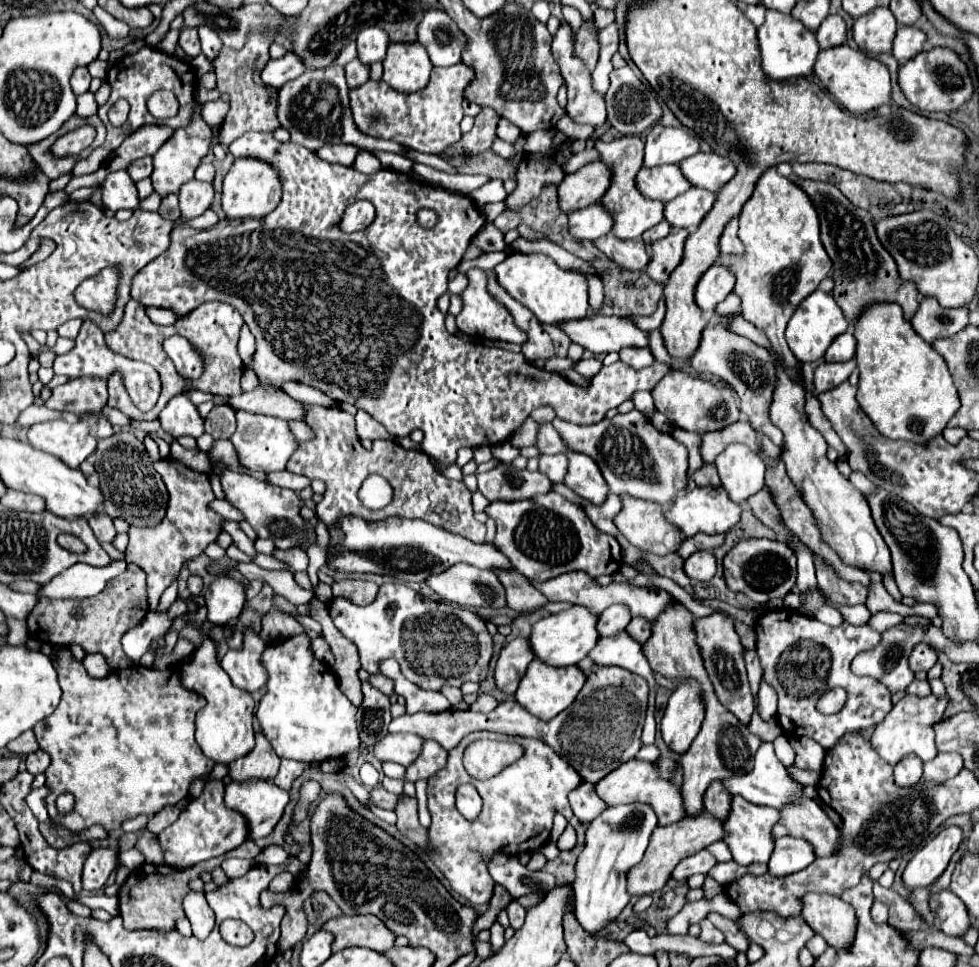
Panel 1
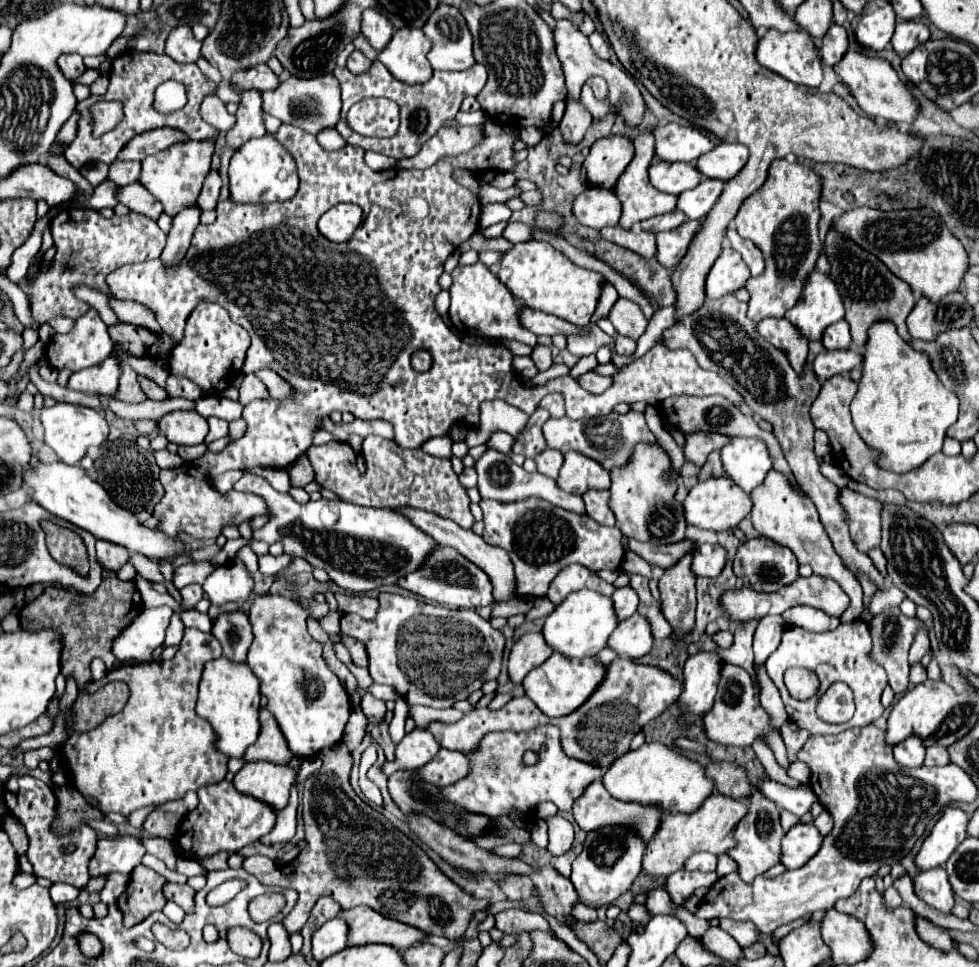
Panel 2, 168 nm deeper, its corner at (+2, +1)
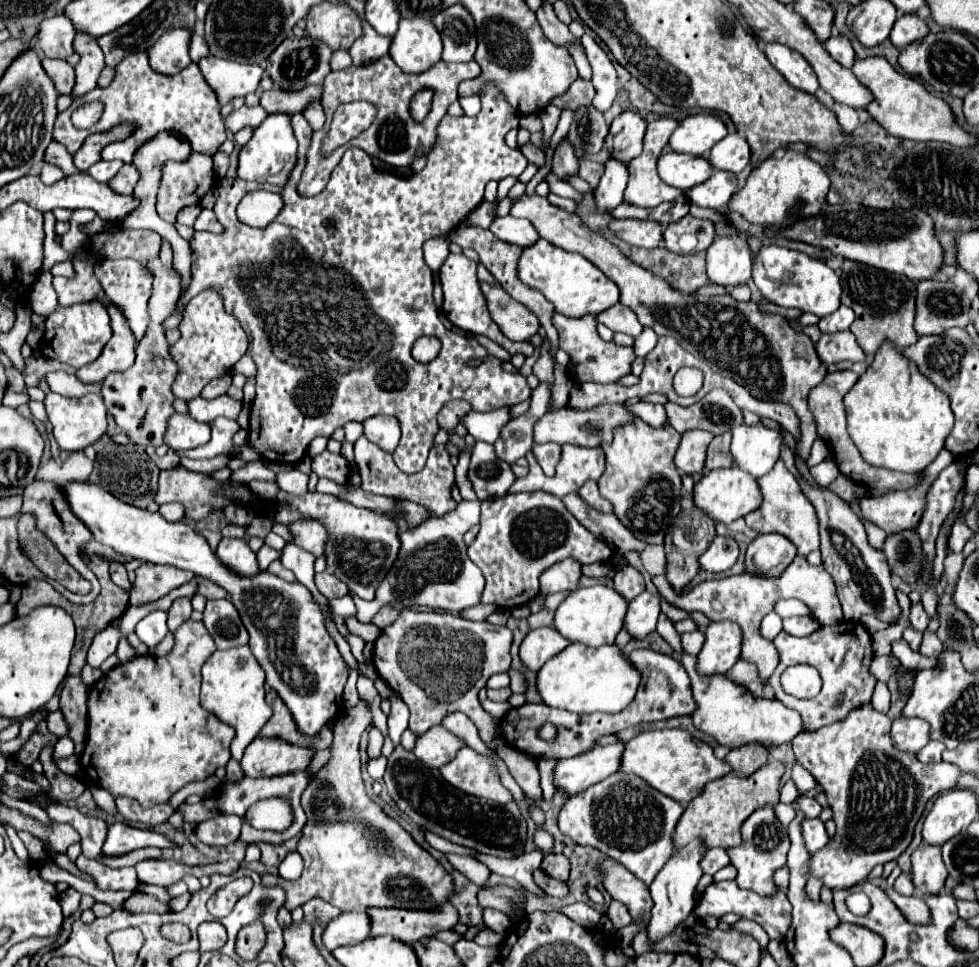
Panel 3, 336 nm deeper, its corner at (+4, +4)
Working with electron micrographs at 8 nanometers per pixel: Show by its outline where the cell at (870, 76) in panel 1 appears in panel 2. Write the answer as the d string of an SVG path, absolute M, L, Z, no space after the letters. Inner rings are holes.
M849 50L843 56L843 60L837 66L833 66L833 70L841 78L841 82L851 90L851 94L857 100L859 108L869 118L883 116L887 122L895 122L895 124L913 124L915 122L915 118L921 110L919 102L913 96L913 92L909 90L909 86L899 80L897 72L891 68L891 64L887 60L863 56L859 52Z

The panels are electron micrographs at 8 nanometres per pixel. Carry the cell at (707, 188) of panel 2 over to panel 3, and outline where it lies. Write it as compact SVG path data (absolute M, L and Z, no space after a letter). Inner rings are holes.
M715 171L707 181L703 181L703 185L695 185L687 189L685 195L697 207L719 209L735 193L735 187L737 187L737 175Z

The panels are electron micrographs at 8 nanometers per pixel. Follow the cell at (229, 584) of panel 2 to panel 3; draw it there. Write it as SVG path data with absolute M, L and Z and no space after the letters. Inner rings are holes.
M223 537L215 555L227 569L237 573L239 577L255 577L259 573L255 553L249 549L245 539Z

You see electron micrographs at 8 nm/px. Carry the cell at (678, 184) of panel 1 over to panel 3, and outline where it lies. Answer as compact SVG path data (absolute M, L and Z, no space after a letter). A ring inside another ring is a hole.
M683 153L661 155L657 169L663 183L683 191L709 179L713 171L709 161L705 161L705 157L683 157Z

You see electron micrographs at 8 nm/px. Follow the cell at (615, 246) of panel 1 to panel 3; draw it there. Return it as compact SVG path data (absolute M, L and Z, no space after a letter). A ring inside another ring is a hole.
M613 219L609 229L625 243L643 249L655 249L661 241L663 227L655 221L637 221L637 219Z

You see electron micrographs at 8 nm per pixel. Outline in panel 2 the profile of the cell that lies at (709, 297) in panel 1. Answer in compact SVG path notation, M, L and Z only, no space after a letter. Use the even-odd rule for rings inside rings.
M727 244L723 246L721 256L715 260L711 272L707 274L707 298L721 298L729 292L735 292L745 286L751 272L743 262L739 252L733 252Z

